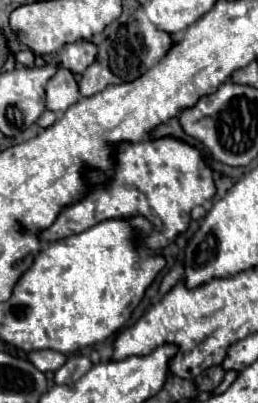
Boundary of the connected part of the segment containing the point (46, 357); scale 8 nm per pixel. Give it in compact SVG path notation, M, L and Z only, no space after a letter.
M33 351L27 355L29 361L39 369L39 371L57 371L61 365L65 365L67 355L63 353L55 353L55 351Z

